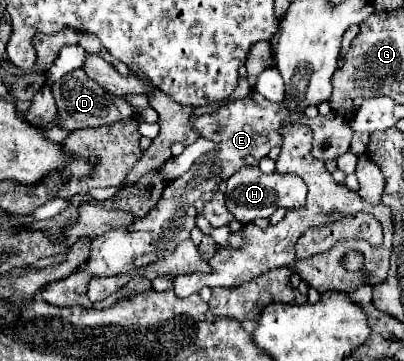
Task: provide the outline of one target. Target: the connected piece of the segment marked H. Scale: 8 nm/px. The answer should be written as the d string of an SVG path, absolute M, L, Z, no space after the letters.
M243 167L227 179L225 205L237 221L251 223L253 219L259 219L259 217L271 217L277 207L291 209L291 207L303 205L305 195L307 195L307 185L303 183L303 179L299 179L295 175L291 175L291 177L279 175L279 173L265 175L259 171L259 167Z

